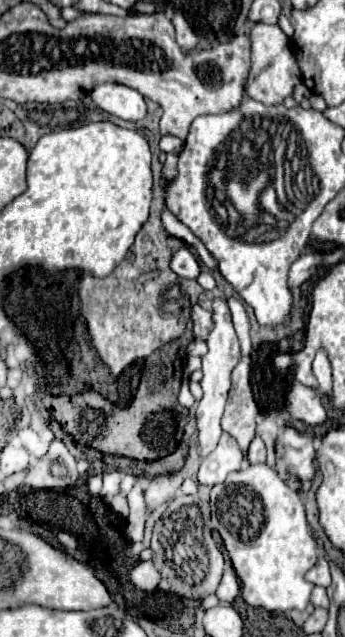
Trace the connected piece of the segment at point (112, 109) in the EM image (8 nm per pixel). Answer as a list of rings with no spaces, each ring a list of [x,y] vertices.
[[[116,82],[96,84],[90,90],[90,98],[96,108],[122,120],[138,122],[146,116],[144,96],[138,90],[124,84],[116,84]]]

